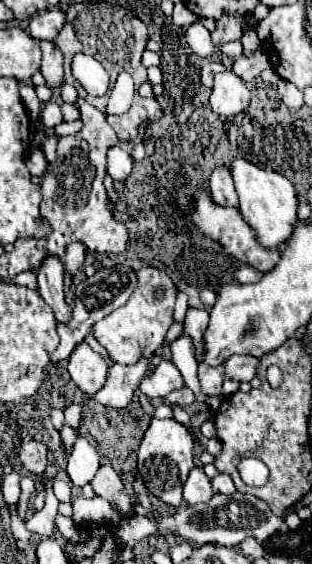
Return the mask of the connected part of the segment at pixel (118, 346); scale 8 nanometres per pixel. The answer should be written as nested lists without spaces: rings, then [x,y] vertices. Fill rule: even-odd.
[[[154,267],[136,271],[136,277],[138,277],[138,287],[134,289],[126,305],[106,315],[92,329],[94,337],[108,351],[110,359],[114,363],[124,363],[124,365],[134,365],[140,359],[152,355],[162,345],[162,339],[174,321],[176,285],[172,283],[172,279],[164,271]]]

